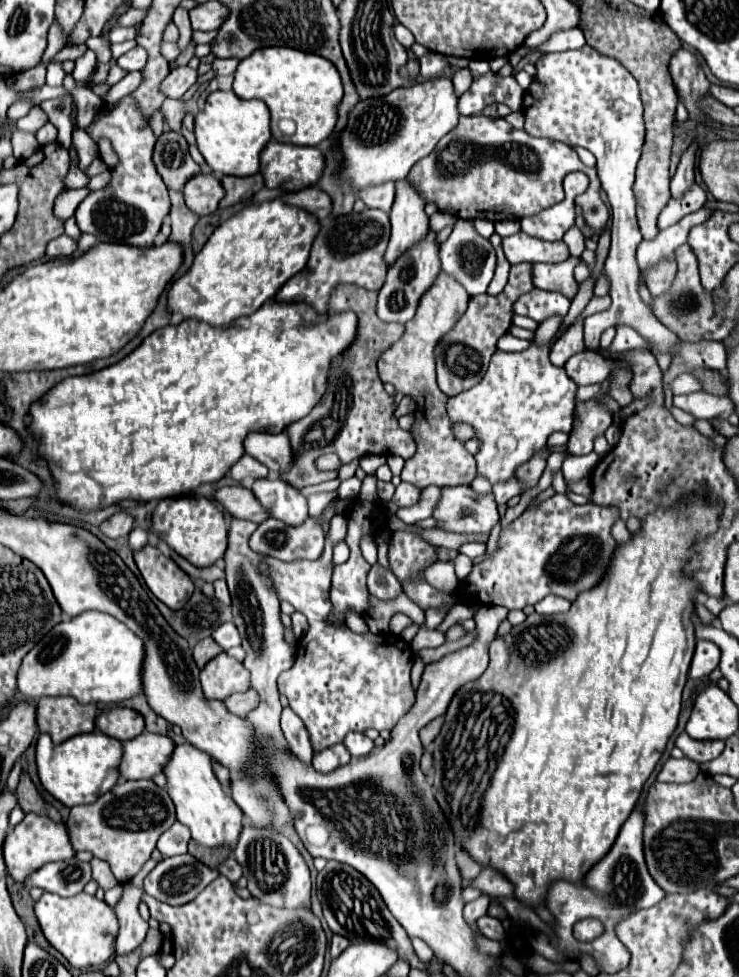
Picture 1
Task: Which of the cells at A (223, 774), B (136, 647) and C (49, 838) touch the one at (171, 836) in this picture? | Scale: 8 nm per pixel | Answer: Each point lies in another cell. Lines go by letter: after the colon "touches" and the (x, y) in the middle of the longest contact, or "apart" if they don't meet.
A: apart
B: apart
C: apart

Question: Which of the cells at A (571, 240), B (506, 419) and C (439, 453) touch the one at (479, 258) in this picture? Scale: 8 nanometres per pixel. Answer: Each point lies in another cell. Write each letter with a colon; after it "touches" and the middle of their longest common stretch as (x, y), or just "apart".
A: apart
B: apart
C: touches (457, 280)

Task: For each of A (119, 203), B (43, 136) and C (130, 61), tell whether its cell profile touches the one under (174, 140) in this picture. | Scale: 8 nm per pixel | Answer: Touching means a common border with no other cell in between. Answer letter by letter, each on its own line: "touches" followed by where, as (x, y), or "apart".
A: touches (156, 167)
B: apart
C: apart

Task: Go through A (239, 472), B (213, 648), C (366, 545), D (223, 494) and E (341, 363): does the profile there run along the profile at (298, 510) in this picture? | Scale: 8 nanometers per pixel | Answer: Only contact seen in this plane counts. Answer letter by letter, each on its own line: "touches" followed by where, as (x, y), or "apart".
A: touches (260, 478)
B: apart
C: apart
D: touches (259, 501)
E: touches (288, 482)

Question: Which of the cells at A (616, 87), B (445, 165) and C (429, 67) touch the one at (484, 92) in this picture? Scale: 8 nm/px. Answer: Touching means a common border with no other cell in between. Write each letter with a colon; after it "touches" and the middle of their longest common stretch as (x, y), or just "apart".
A: touches (521, 99)
B: touches (471, 115)
C: apart

